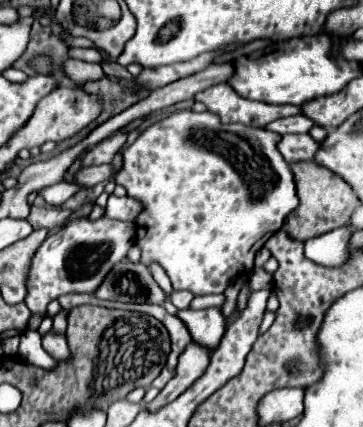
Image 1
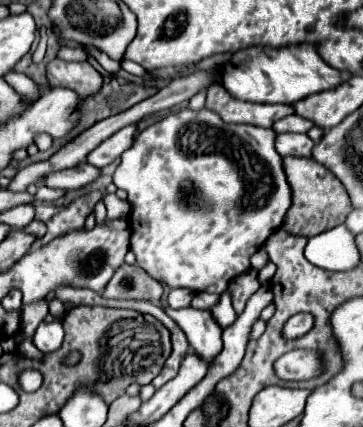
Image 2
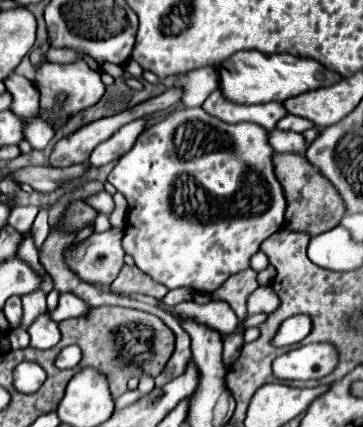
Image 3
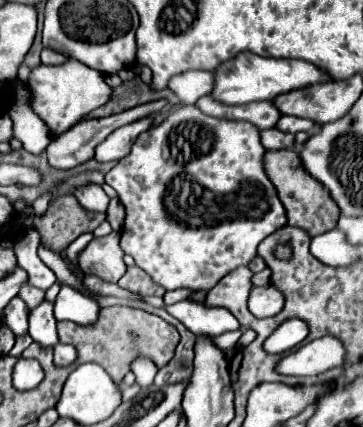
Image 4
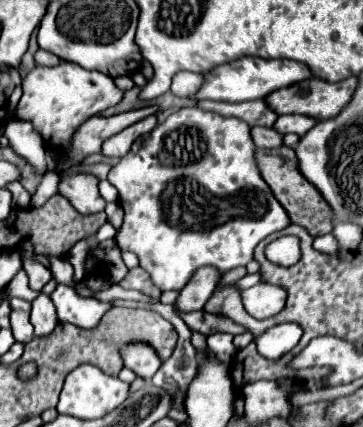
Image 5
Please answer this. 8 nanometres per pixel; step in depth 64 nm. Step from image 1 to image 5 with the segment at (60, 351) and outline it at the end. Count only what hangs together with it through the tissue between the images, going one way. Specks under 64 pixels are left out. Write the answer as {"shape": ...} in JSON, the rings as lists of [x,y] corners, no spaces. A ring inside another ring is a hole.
{"shape":[[[38,294],[32,300],[32,316],[30,322],[34,326],[34,336],[48,336],[58,324],[58,316],[56,316],[56,308],[50,300],[50,296],[46,294]]]}

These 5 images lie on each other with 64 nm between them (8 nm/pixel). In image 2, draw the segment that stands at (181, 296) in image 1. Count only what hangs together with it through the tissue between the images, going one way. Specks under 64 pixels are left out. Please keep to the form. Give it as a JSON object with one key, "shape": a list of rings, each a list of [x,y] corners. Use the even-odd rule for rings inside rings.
{"shape":[[[176,288],[176,290],[170,290],[168,304],[170,304],[170,308],[186,308],[186,306],[190,306],[192,296],[194,294],[188,288]]]}

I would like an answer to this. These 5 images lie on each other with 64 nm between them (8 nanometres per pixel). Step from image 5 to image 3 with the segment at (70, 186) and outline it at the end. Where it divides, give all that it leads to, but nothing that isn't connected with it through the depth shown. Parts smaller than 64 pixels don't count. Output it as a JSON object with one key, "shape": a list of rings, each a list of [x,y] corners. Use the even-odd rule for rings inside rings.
{"shape":[[[98,192],[98,194],[88,196],[86,204],[92,206],[96,212],[102,212],[102,214],[110,214],[114,210],[114,200],[108,192]]]}

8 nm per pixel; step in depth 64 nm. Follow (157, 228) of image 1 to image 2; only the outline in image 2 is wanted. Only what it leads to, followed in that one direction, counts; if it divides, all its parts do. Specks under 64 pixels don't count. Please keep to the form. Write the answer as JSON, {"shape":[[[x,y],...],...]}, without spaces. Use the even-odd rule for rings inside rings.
{"shape":[[[184,108],[180,112],[174,112],[170,116],[166,116],[164,120],[148,126],[146,130],[142,130],[132,148],[128,148],[122,158],[120,164],[112,176],[112,182],[116,184],[116,188],[126,190],[128,194],[128,202],[132,206],[128,224],[130,224],[130,250],[136,256],[136,264],[140,268],[144,268],[154,280],[168,284],[170,288],[190,288],[192,292],[210,292],[210,294],[222,294],[228,286],[228,282],[240,274],[244,274],[246,270],[250,270],[250,256],[264,244],[264,240],[276,232],[286,216],[286,210],[292,204],[292,194],[284,176],[284,170],[280,168],[280,156],[274,148],[274,136],[276,132],[260,128],[260,126],[252,126],[252,124],[226,124],[222,122],[220,116],[216,116],[214,112],[202,108],[198,112]]]}

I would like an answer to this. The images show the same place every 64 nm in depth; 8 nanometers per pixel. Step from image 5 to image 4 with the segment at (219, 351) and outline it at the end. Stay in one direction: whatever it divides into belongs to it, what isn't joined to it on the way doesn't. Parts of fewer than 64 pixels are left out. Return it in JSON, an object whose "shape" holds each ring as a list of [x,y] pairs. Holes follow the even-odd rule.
{"shape":[[[242,330],[226,332],[226,334],[220,334],[220,336],[214,336],[212,340],[214,340],[214,346],[224,352],[224,356],[230,356],[236,350],[236,342],[238,342],[240,334],[242,334]]]}

